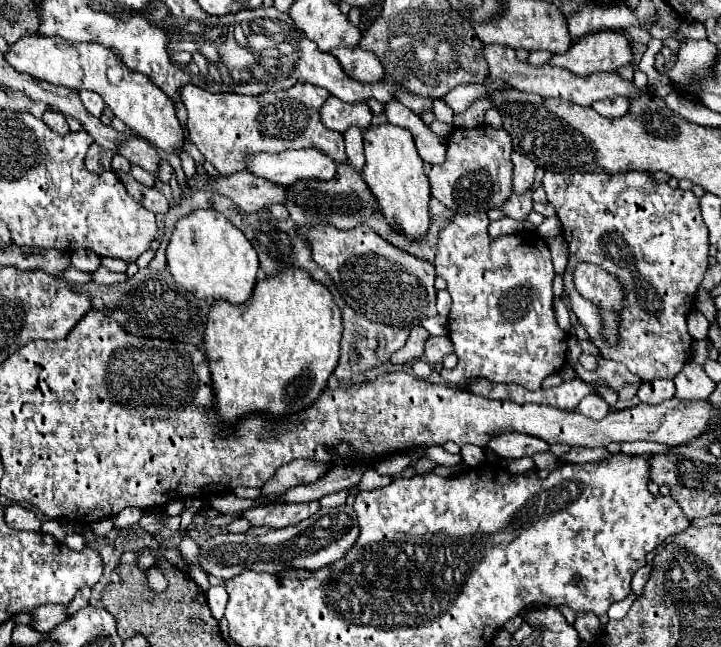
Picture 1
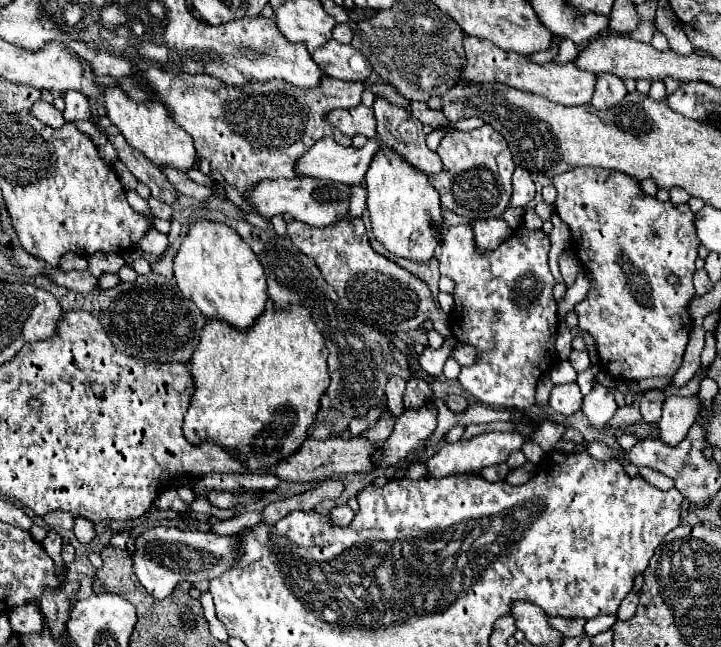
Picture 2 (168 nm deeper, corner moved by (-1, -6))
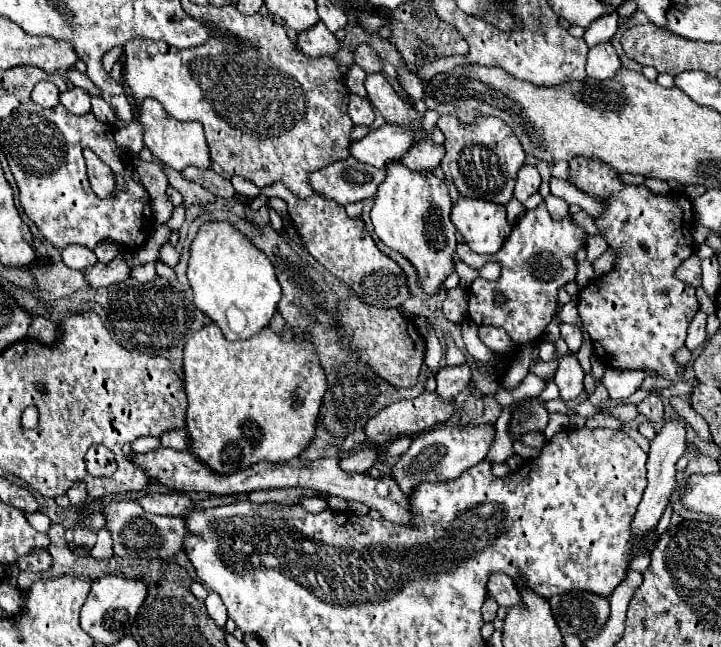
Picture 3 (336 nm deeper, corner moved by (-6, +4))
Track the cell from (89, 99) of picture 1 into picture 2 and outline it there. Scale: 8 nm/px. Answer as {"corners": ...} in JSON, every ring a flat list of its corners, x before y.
{"corners":[[75,90,65,94,63,118,67,122,79,122,79,120,89,120,91,118,91,108,89,108,89,102,87,102,85,94,75,92]]}

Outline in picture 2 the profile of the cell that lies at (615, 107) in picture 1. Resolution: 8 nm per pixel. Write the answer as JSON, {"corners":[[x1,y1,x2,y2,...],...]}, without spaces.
{"corners":[[603,74,603,76,597,76,595,98,591,100,591,104,599,110,607,110,607,108,619,104,625,98,625,94,627,94,627,88,621,78,611,76,611,74]]}

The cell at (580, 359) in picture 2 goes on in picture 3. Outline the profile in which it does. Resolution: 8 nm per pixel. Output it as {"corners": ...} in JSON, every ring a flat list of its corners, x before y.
{"corners":[[562,324,560,336,566,340,566,344,568,344,568,348,570,348,572,352,578,352,578,350,582,348,582,332,580,332,576,326]]}

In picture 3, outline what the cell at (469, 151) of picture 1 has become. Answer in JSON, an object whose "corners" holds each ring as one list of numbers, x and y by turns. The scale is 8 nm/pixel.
{"corners":[[446,114,440,116,436,124,446,140,446,156,442,158,442,172,448,182,452,182,458,192,466,198,480,198,496,204,508,204,512,200,516,172,524,164,524,150,510,130,500,118,482,116,476,118,472,124,462,124,456,116]]}

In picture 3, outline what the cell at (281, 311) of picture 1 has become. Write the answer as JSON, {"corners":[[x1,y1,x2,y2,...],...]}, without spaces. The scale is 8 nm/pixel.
{"corners":[[208,322,200,332,192,334,192,338,186,342,184,346,184,388,186,388,186,396,188,396,188,412,186,412,186,428,192,436,192,454,196,458,200,458,204,464,208,464,212,470,216,472,236,472,242,466,252,466,258,462,286,462,296,458,314,438,314,430,316,430,316,420,318,420,318,412,320,412,320,404,322,404,322,396,326,392,326,372,320,364,320,358,316,354,316,348,310,340,310,336,306,334,300,344,296,346,296,338,302,336,292,336,292,340,286,340,284,336,276,334,274,330,270,330,270,326,266,326,262,332,258,332,256,336,248,338,248,340,240,340,240,342,228,342,222,334,222,330,214,324]]}

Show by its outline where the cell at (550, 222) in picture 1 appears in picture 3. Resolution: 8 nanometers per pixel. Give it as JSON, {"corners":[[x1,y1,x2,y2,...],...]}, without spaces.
{"corners":[[548,196,546,198,546,206,548,206,548,212,550,212,552,220,560,220,560,218,568,216,568,204,564,200,560,200,560,198]]}

